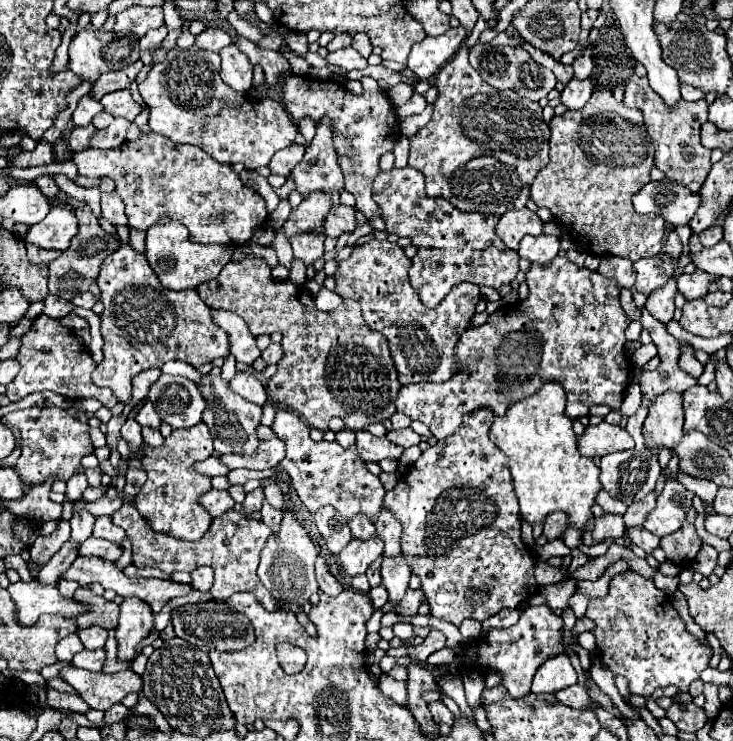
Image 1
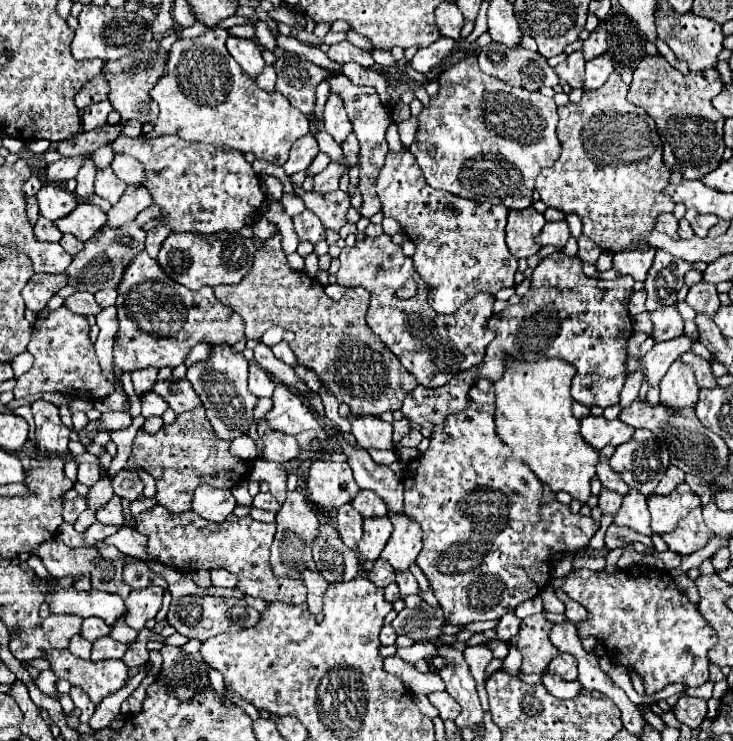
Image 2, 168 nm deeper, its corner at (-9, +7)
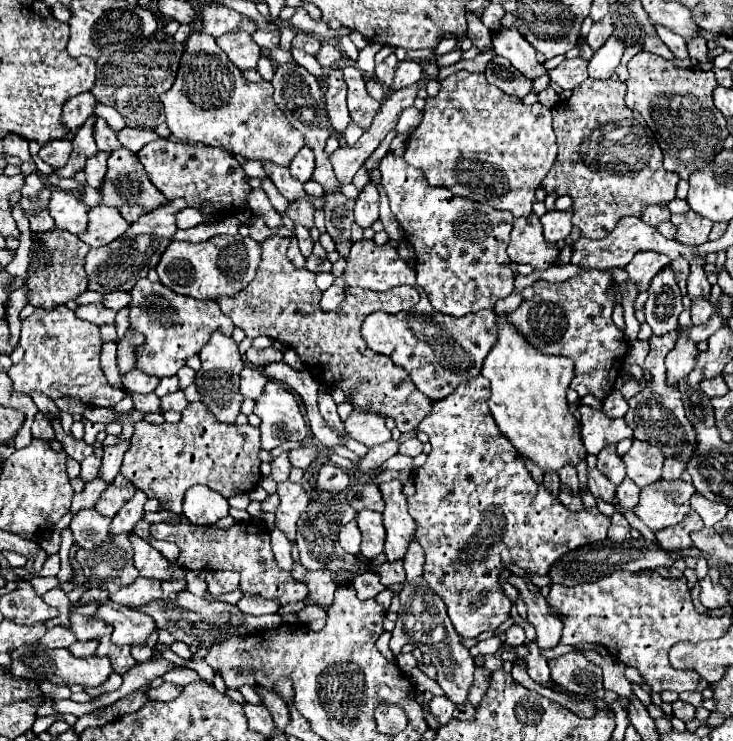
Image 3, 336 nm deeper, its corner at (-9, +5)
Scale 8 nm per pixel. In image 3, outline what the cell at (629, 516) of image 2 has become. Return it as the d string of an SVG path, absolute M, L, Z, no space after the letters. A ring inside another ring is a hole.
M625 479L617 487L617 501L621 511L635 511L635 507L639 505L639 487L631 479Z

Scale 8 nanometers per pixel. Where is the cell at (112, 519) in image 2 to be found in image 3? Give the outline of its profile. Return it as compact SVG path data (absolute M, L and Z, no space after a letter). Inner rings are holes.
M111 485L111 487L107 487L107 489L101 493L101 497L99 497L97 505L95 505L95 511L101 513L101 515L107 517L107 519L113 519L113 517L117 515L117 511L119 511L133 495L135 495L135 487L115 487L115 485Z

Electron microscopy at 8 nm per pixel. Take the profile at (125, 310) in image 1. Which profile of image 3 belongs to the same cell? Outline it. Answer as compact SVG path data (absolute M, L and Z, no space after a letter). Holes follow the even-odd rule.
M147 277L139 279L131 289L131 303L129 309L129 329L137 331L145 337L145 343L135 347L135 369L145 371L147 375L165 377L175 375L189 357L197 355L203 349L203 343L219 331L223 335L231 335L235 325L231 317L227 317L217 301L199 301L191 299L189 295L179 295L165 287L159 281L149 281Z

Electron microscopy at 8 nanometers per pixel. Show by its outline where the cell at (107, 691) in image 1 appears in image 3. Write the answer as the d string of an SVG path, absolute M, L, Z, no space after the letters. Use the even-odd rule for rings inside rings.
M23 645L9 653L13 659L11 673L17 677L25 677L31 681L51 681L57 685L83 685L83 687L99 687L107 681L107 677L113 673L111 661L107 657L91 657L91 659L77 659L71 655L69 649L47 649L41 645Z

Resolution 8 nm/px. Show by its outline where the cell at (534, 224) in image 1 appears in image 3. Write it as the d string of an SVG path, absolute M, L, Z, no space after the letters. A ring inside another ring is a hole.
M537 215L519 217L513 221L513 231L507 247L513 263L527 263L533 269L547 269L555 263L559 249L543 239L543 227Z

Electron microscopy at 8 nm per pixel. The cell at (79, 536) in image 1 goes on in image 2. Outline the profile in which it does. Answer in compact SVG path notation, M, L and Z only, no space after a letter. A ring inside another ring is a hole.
M105 469L105 475L99 477L99 481L89 489L89 495L87 495L87 505L89 509L97 511L101 509L109 499L113 497L113 485L111 485L111 477Z

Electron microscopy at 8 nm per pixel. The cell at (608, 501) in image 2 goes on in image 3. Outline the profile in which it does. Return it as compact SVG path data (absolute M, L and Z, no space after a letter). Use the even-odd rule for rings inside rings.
M597 469L589 471L589 491L595 499L603 499L607 503L613 503L615 499L615 485Z

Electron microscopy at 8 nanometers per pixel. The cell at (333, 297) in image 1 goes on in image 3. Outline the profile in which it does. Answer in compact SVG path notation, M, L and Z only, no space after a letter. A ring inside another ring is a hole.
M331 285L327 291L323 291L323 297L321 297L319 305L321 305L323 311L331 311L331 309L337 309L343 299L345 299L345 289L337 287L337 285Z

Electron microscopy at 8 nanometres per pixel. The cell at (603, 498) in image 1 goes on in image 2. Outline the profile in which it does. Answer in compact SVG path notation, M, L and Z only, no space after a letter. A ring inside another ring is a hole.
M599 457L597 477L599 477L599 481L601 481L601 485L603 485L603 487L613 489L613 491L617 491L619 495L627 495L629 487L627 487L627 483L623 481L623 477L619 477L619 473L615 473L615 471L609 467L609 459Z

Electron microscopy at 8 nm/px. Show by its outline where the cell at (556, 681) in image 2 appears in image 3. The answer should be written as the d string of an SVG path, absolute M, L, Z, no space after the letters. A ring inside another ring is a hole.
M533 641L533 643L527 643L529 647L531 647L531 653L529 653L529 657L525 659L527 661L527 673L529 673L529 677L535 681L535 683L539 683L539 685L543 685L543 687L551 687L553 685L553 679L551 679L551 673L549 673L549 665L547 665L547 659L539 653L539 647L537 647L537 643Z

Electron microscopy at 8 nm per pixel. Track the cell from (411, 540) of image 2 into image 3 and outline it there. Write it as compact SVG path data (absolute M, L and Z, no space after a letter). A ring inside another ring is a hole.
M397 479L379 485L383 499L385 499L383 523L387 529L387 541L385 541L387 561L403 559L417 531L417 523L407 511L407 499L401 493L401 487L403 485Z

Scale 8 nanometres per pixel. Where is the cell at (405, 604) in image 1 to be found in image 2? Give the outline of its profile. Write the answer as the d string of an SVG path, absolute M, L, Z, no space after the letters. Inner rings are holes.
M407 571L407 573L395 573L395 575L397 575L395 583L397 583L399 591L401 591L401 597L405 597L405 595L411 595L411 593L417 593L417 591L419 591L417 581L415 581L415 577L411 575L411 571Z

